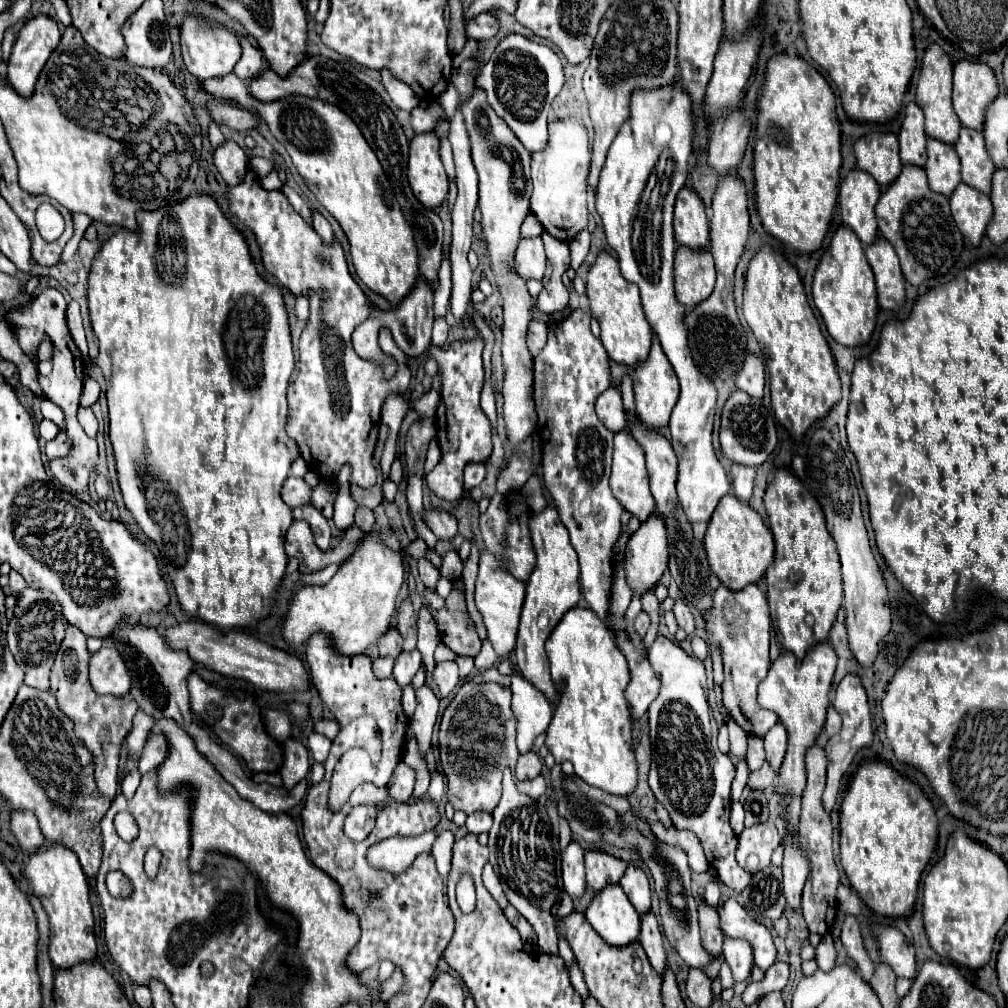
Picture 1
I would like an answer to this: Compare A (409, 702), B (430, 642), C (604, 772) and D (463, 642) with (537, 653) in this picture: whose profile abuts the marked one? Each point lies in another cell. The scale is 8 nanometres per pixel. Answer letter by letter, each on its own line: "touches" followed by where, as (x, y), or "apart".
A: apart
B: apart
C: touches (547, 657)
D: apart

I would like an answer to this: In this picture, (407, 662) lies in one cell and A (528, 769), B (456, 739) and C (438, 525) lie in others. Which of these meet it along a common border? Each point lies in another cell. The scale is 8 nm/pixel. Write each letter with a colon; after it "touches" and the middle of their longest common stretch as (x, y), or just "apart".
A: apart
B: apart
C: apart

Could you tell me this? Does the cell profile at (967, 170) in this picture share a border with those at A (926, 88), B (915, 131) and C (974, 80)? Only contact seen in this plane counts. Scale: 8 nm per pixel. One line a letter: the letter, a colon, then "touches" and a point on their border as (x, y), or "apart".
A: touches (957, 136)
B: apart
C: touches (971, 127)

